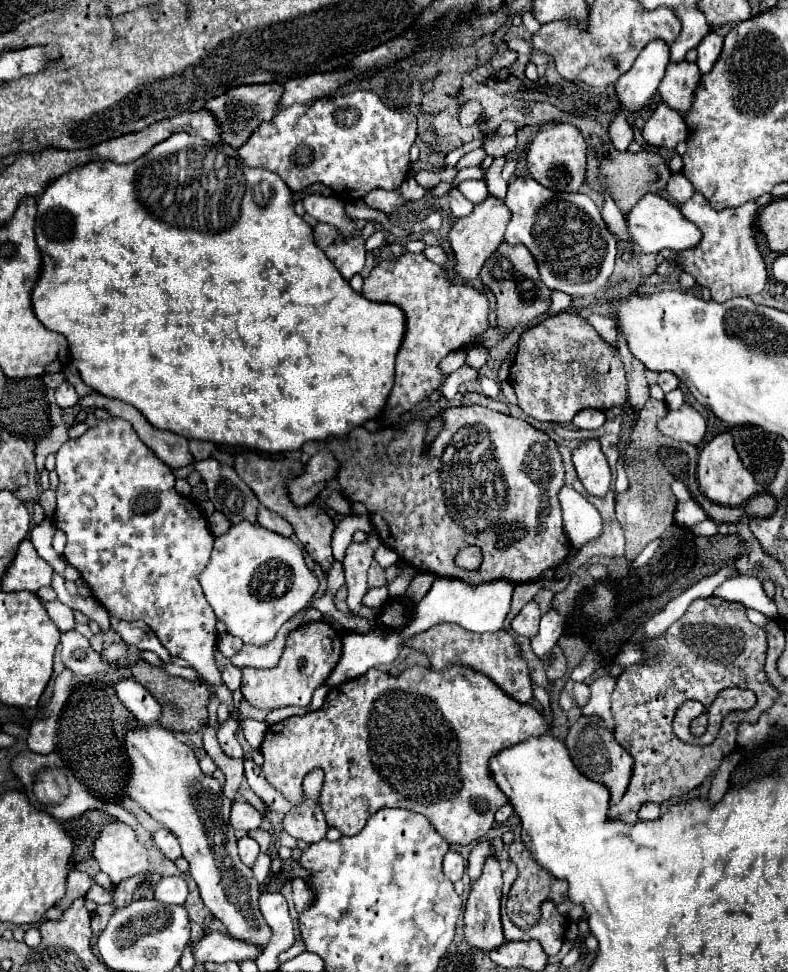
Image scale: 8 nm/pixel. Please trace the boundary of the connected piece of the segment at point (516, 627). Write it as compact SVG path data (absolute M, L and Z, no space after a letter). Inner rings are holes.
M528 602L522 612L512 620L512 630L520 636L526 636L526 638L532 638L538 634L538 624L540 624L540 606L538 602Z

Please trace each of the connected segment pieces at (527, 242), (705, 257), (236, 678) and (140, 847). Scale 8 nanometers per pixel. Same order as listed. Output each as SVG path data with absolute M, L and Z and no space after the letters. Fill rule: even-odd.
M520 176L510 182L504 204L510 210L504 240L530 248L538 262L542 282L550 290L584 298L594 296L608 282L616 262L616 238L608 232L600 208L586 194L552 192L534 178Z
M694 194L680 206L680 210L704 232L704 240L696 248L676 254L676 260L684 264L684 270L690 272L700 286L710 290L712 300L726 302L736 296L760 294L768 282L768 270L754 240L758 206L754 202L746 202L736 208L714 210L702 194Z
M226 664L222 668L222 684L232 693L238 690L240 688L240 668L236 668L234 664Z
M118 820L108 822L100 830L92 858L98 862L100 870L110 876L112 884L120 884L122 880L152 868L148 846L138 840L134 828Z

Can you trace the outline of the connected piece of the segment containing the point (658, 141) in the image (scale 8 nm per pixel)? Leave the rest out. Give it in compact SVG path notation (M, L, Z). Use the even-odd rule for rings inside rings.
M660 102L656 106L656 110L652 112L652 116L646 120L642 136L652 146L674 150L678 142L686 140L688 126L676 110L668 108L668 104Z

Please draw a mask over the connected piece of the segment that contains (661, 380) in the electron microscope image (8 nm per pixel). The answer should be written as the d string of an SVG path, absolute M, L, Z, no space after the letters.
M664 372L658 376L658 386L664 390L664 394L668 394L680 386L680 380L676 376L672 376L670 372Z

